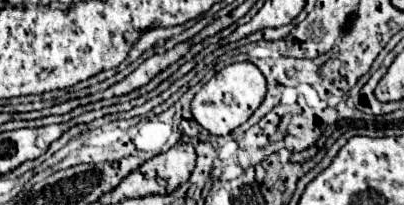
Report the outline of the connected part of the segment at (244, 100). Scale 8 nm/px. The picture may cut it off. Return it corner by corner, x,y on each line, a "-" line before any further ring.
251,61
227,65
223,71
213,75
203,85
203,89
193,97
191,113
193,113
195,121
201,127
205,127
209,133
227,135
235,127
243,125
255,113
255,109
261,105
261,101
265,97
265,91
267,91
265,85
267,85
267,81
265,81
263,73

